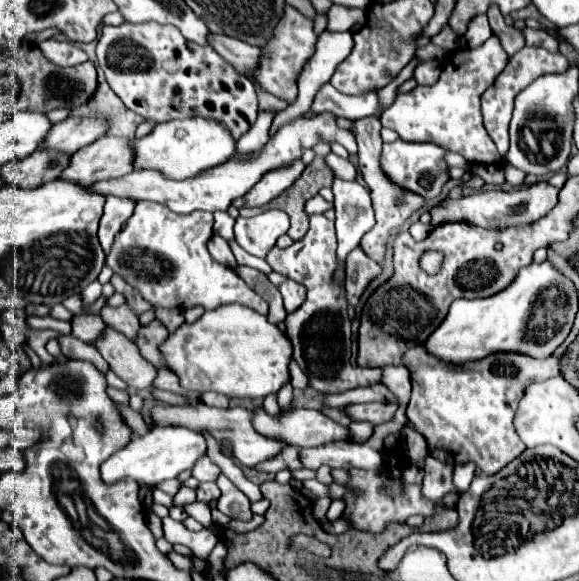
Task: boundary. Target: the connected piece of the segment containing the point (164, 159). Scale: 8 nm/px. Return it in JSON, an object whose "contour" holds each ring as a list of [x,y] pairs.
{"contour":[[[188,118],[158,124],[148,136],[134,140],[134,168],[138,170],[160,170],[168,178],[192,178],[200,172],[226,164],[236,154],[236,140],[228,128],[212,118]]]}

